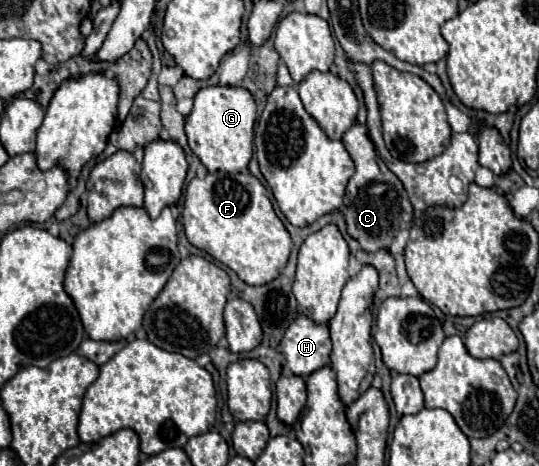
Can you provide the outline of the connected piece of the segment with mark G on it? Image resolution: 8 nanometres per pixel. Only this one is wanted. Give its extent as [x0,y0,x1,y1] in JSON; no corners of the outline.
[186,85,256,173]

